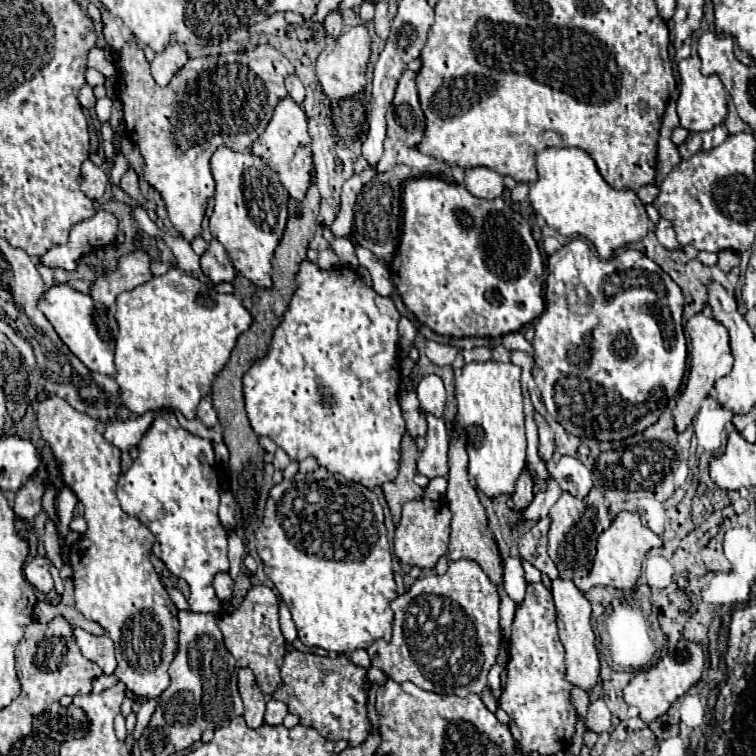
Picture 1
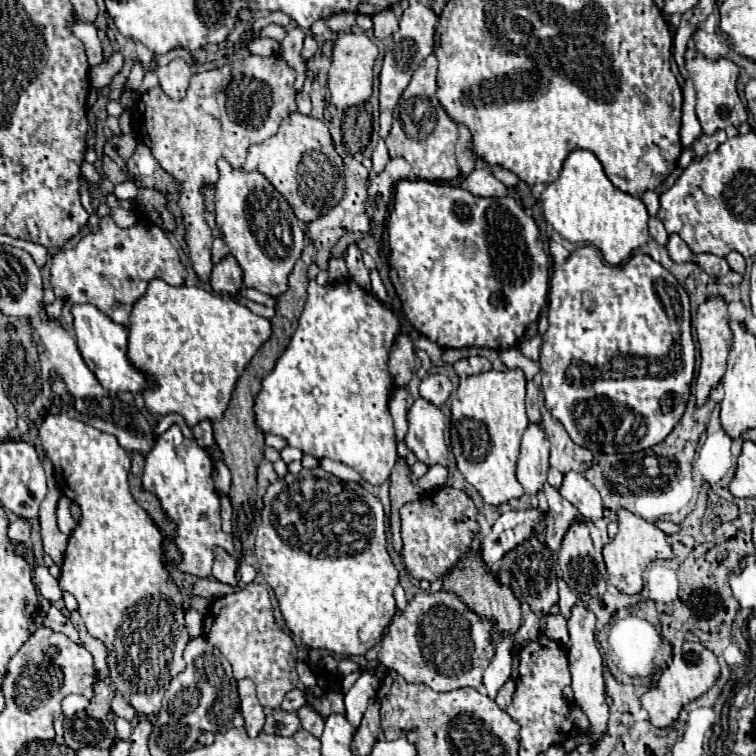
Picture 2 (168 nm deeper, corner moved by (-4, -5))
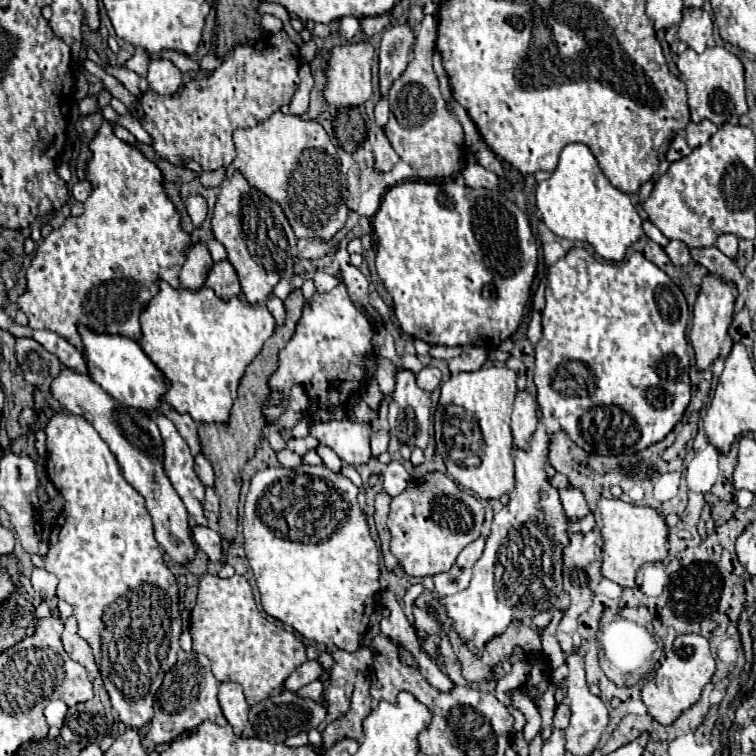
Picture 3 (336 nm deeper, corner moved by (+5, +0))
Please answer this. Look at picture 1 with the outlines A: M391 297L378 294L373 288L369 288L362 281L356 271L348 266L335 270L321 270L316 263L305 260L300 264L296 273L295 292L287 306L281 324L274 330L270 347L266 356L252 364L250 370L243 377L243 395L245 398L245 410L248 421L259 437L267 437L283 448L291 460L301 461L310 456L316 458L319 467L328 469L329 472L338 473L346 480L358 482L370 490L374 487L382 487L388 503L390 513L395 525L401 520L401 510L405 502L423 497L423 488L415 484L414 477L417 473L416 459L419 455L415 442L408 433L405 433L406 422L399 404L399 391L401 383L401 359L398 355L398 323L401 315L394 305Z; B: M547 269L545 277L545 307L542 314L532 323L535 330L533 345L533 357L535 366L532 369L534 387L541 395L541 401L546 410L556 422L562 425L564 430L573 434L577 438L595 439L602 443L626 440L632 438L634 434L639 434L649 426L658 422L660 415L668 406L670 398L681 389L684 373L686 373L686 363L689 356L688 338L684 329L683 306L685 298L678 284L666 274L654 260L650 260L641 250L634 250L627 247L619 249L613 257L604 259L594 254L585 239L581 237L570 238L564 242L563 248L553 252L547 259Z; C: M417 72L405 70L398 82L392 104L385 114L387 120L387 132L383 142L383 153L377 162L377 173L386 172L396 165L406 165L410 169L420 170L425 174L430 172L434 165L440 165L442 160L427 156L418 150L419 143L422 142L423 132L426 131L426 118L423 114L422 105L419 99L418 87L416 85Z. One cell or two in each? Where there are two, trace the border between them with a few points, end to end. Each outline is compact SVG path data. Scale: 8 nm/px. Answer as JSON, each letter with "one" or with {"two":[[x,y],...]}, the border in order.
{"A":{"two":[[405,433],[400,440],[397,474],[380,486]]},"B":"one","C":"one"}

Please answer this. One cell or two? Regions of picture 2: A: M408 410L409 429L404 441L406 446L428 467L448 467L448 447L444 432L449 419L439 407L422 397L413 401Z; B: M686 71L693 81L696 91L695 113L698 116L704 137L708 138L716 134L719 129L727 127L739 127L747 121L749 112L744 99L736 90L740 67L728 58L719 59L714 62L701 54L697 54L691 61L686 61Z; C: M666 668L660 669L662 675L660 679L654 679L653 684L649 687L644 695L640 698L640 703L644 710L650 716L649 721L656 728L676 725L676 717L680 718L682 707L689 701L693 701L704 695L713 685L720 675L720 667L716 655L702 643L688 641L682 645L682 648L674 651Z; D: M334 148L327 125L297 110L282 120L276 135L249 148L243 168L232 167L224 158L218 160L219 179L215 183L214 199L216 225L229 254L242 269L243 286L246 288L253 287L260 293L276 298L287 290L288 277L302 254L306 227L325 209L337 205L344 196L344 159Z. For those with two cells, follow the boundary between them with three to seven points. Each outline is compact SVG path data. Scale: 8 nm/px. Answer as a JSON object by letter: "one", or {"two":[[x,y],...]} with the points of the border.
{"A":"one","B":"one","C":"one","D":{"two":[[243,167],[245,170],[258,170],[284,197],[293,214],[305,227]]}}

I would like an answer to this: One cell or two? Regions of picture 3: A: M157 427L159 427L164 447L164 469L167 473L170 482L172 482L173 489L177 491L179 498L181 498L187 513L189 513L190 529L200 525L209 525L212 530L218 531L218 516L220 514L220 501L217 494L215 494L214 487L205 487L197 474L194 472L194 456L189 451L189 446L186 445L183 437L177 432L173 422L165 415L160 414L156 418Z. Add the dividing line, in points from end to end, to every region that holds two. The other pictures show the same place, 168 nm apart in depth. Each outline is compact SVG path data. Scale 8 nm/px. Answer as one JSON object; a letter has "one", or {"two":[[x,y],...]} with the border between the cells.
{"A":{"two":[[206,487],[202,499],[202,511],[208,524]]}}

